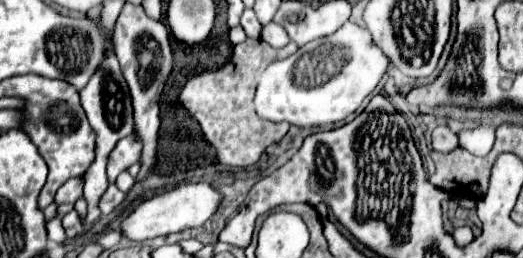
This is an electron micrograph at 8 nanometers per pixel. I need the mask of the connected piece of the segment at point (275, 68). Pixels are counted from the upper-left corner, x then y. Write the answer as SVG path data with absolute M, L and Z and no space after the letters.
M346 23L336 33L306 43L288 59L270 63L256 89L256 113L304 129L340 123L376 89L388 71L388 63L390 59L372 43L364 27Z

